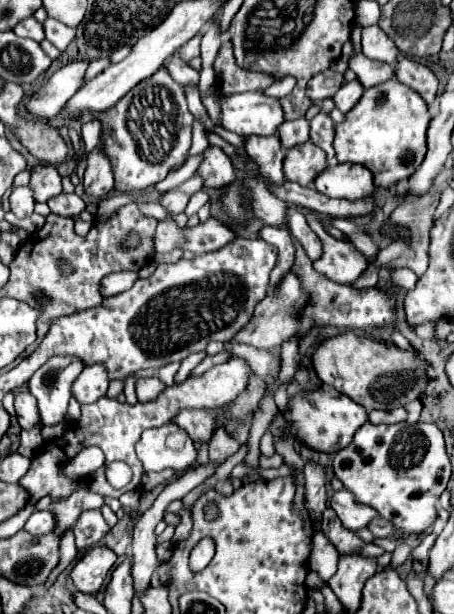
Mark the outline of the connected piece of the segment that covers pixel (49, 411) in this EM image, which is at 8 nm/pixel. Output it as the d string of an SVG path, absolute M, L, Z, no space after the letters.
M51 357L29 381L29 391L37 399L43 425L65 421L71 399L71 383L83 371L77 357Z

